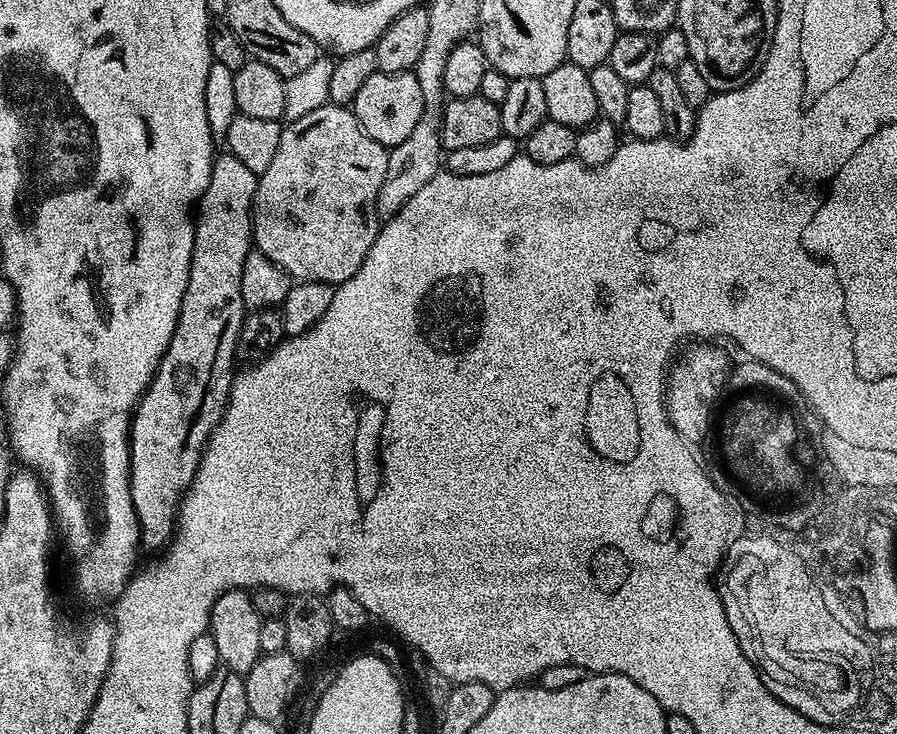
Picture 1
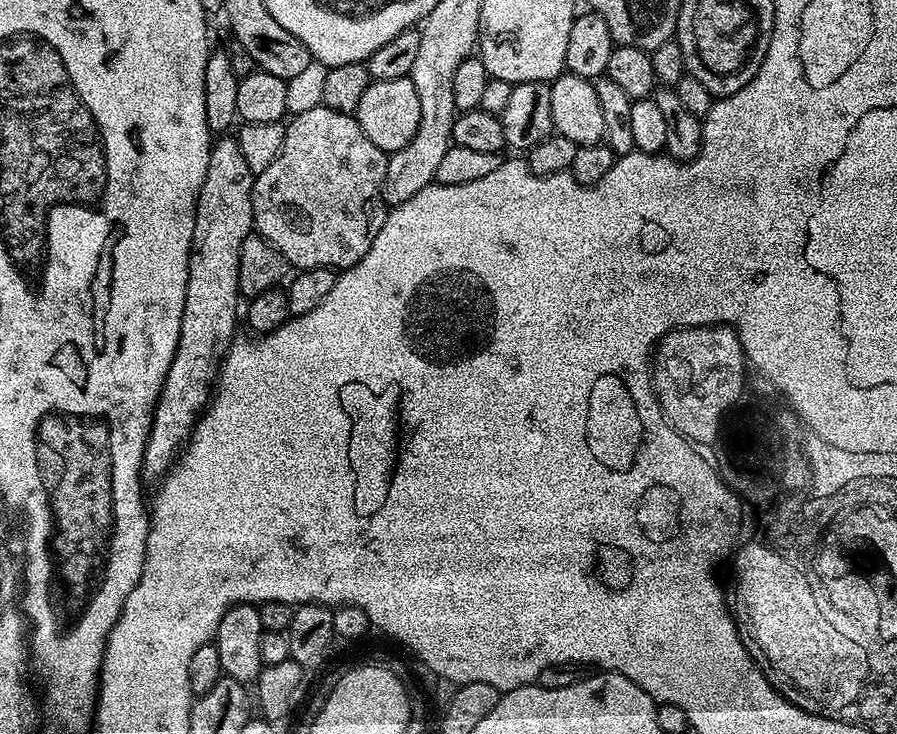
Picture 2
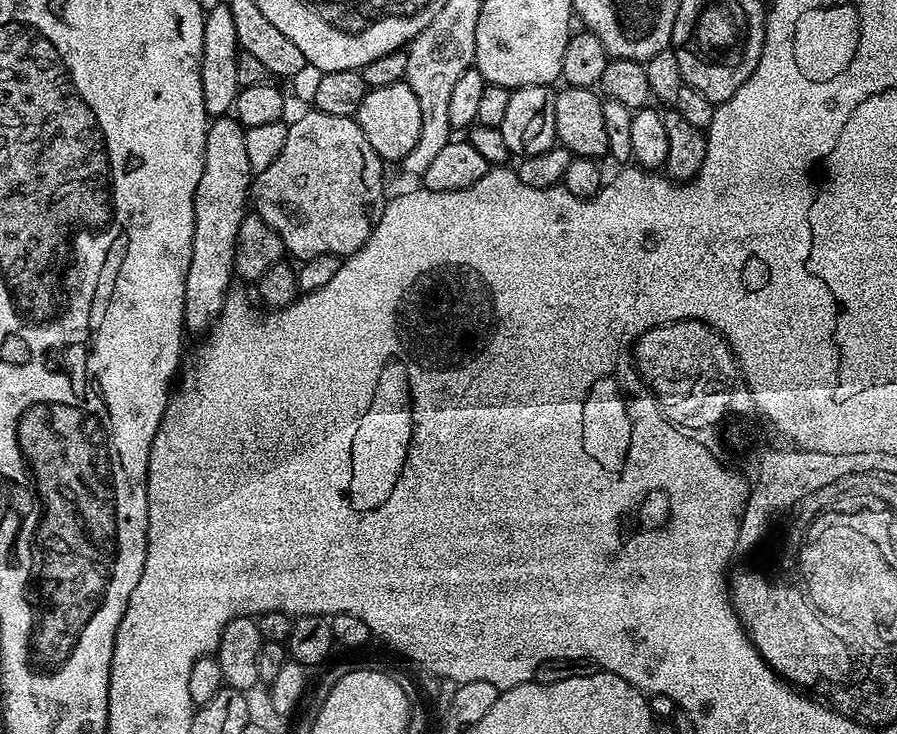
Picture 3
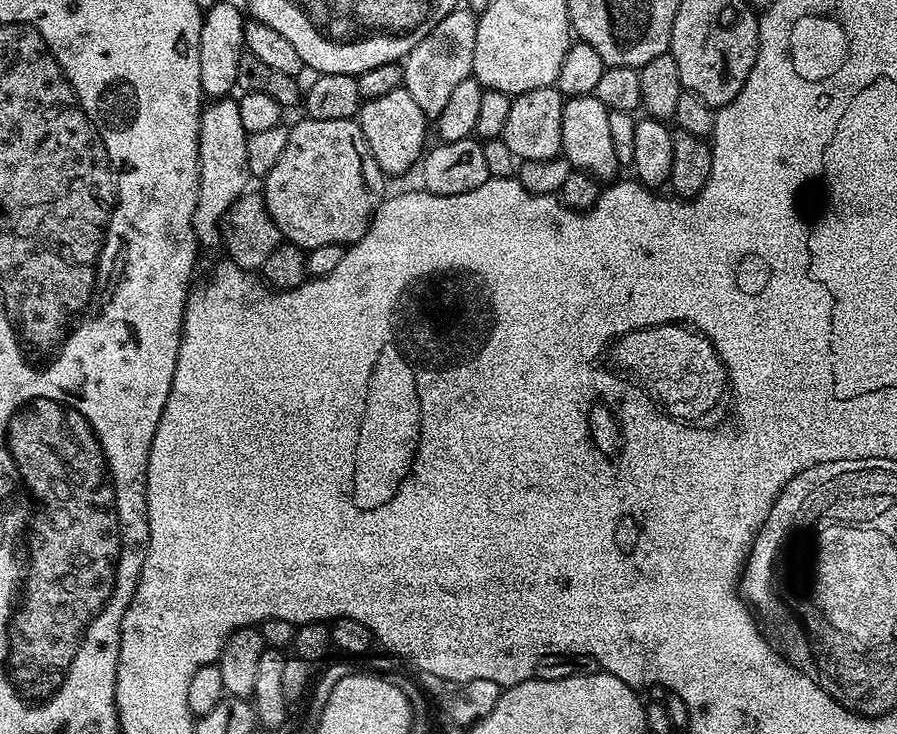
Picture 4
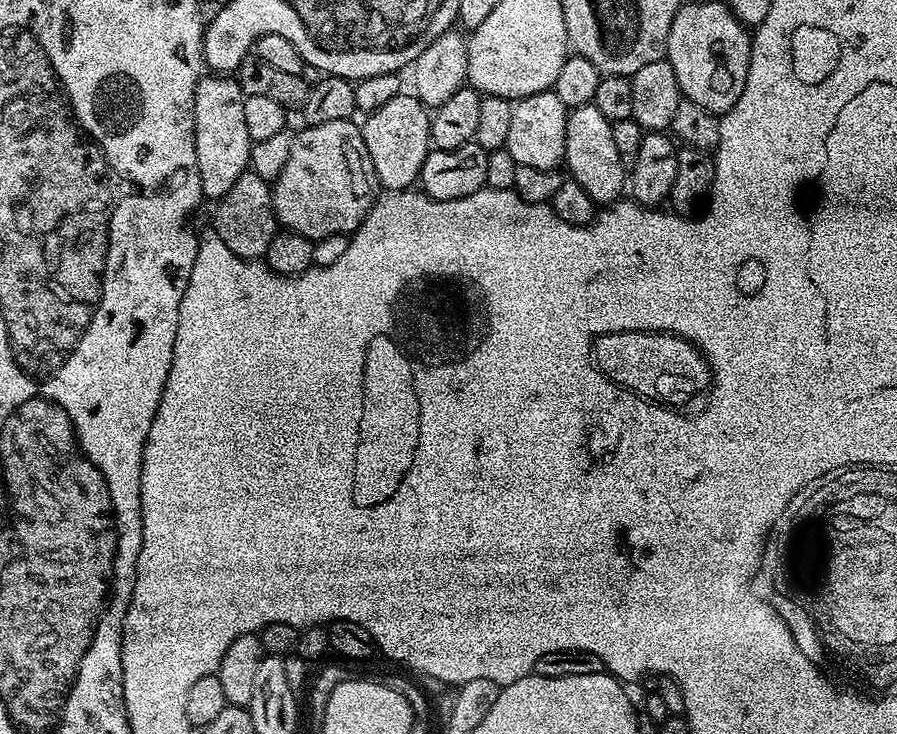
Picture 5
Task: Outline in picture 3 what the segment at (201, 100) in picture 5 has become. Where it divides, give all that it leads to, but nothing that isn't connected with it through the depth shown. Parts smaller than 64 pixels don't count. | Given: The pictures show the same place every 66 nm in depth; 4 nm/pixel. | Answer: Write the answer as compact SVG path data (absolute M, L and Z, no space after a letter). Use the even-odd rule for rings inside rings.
M231 115L213 119L208 125L204 173L194 194L194 242L184 295L184 326L189 333L207 333L211 329L233 287L238 226L242 226L246 215L244 207L249 207L254 179L250 161L246 159L244 129Z

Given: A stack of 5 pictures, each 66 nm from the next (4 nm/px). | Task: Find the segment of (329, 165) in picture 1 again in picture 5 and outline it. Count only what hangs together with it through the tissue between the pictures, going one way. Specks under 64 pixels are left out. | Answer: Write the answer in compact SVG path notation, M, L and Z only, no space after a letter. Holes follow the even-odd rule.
M343 120L342 122L309 124L301 127L301 129L301 132L297 131L294 135L294 146L290 146L290 159L286 161L286 166L282 169L282 174L278 174L278 178L271 185L272 205L276 211L277 221L279 221L287 231L302 234L307 240L313 242L321 240L322 238L330 238L330 234L348 236L349 234L355 233L357 229L363 225L365 218L370 215L372 209L376 207L378 193L381 191L381 186L376 177L376 171L374 170L374 162L370 162L370 154L366 150L366 142L364 141L361 125L352 120Z

